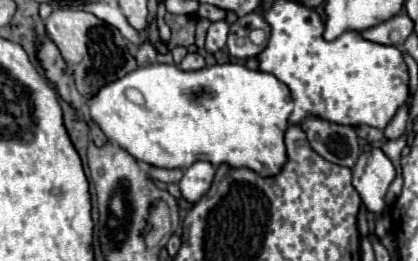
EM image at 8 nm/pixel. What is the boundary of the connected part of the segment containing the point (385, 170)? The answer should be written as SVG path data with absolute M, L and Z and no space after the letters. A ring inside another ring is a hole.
M381 148L363 152L353 166L353 188L359 192L365 208L375 214L375 218L387 216L385 194L395 180L395 166Z

